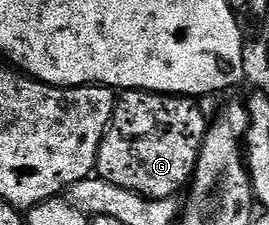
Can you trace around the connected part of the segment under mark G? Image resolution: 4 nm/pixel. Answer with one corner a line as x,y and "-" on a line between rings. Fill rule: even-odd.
125,90
117,96
117,105
113,108
113,117
109,123
109,128
105,131
103,142
99,146
99,154
97,155
96,175
100,179
107,182
115,182
115,186
123,186
123,190
131,190
140,196
146,196
151,200
167,200
176,197
177,191
184,189
186,185
192,181
193,171
199,162
199,154
201,147
205,141
205,129
207,127
207,116
205,120
205,112
200,108
198,101
191,96
168,96
165,92
135,92

